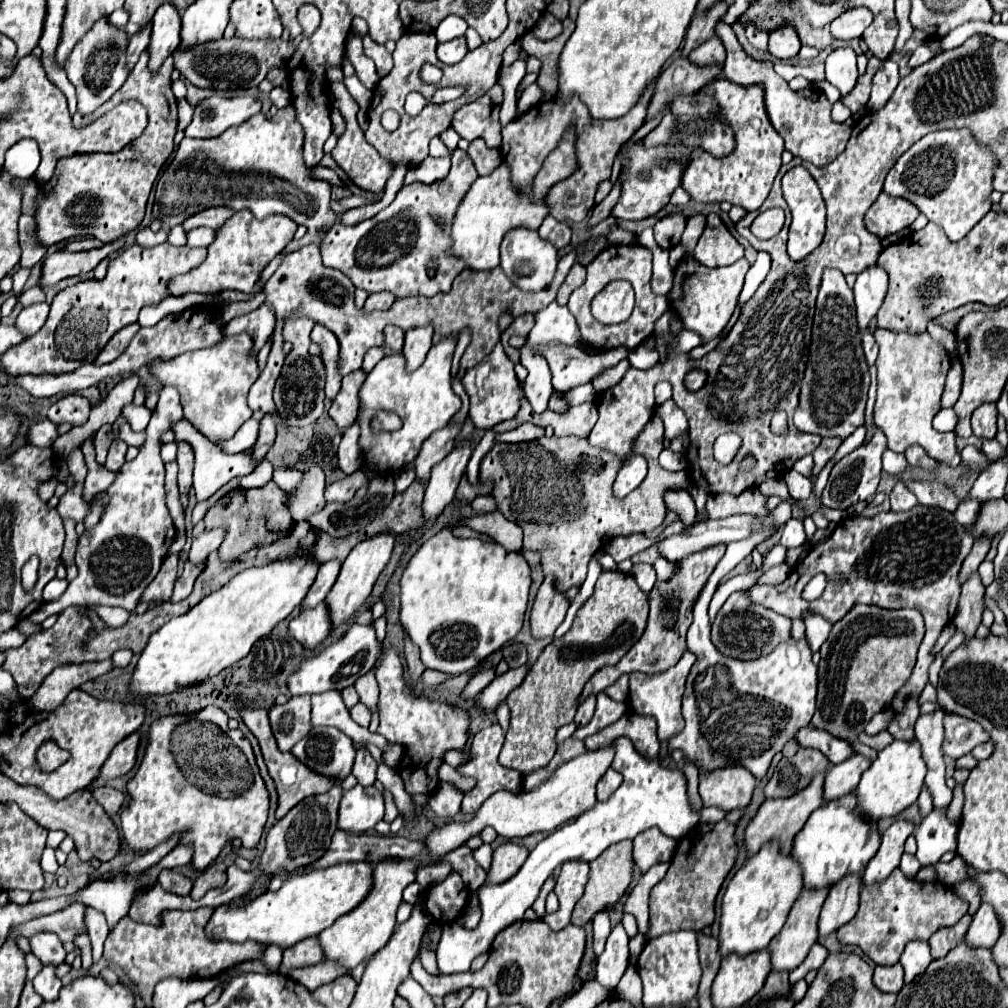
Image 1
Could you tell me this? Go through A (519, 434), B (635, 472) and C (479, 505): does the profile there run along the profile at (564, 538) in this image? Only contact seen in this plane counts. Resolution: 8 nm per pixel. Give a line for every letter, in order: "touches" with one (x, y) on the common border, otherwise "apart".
A: touches (519, 442)
B: touches (637, 485)
C: touches (495, 501)

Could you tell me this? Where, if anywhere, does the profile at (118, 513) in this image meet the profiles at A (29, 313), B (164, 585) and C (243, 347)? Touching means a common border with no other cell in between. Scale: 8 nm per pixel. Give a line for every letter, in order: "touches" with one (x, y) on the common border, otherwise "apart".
A: apart
B: touches (153, 579)
C: touches (179, 394)

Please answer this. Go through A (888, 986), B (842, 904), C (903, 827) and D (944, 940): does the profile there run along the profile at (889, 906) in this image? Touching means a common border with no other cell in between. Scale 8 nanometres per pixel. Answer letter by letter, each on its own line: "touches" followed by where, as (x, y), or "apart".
A: touches (886, 965)
B: touches (855, 913)
C: touches (881, 879)
D: touches (947, 926)

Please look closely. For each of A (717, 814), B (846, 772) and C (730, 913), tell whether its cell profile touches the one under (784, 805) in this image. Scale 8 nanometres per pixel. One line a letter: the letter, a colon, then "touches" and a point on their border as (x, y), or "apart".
A: apart
B: touches (823, 787)
C: touches (771, 840)

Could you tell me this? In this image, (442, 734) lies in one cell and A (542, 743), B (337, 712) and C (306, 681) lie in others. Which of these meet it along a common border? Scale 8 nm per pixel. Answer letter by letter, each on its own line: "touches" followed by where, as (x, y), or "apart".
A: apart
B: touches (383, 736)
C: touches (377, 661)

